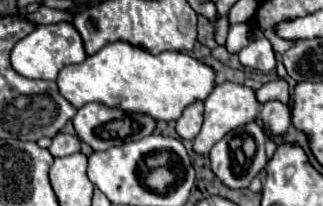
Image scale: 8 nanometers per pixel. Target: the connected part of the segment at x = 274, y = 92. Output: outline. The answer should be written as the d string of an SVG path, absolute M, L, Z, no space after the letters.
M276 80L276 82L268 82L264 84L260 90L256 90L256 96L258 100L264 104L268 100L282 100L282 102L288 102L288 84L286 80Z

